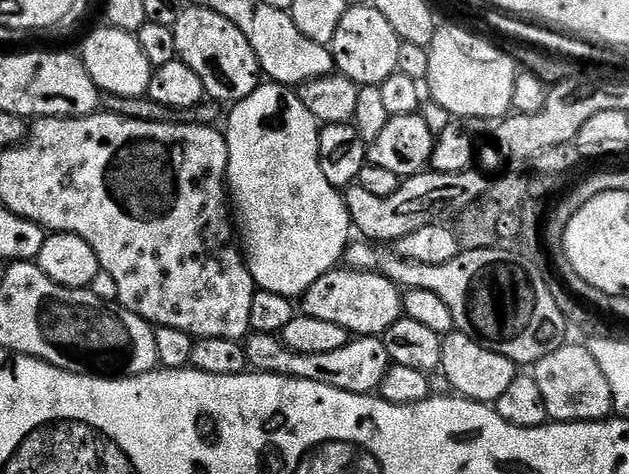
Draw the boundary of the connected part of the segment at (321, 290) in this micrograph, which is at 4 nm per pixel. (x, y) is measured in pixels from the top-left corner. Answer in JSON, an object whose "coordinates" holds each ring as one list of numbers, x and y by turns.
{"coordinates":[[337,268,318,276,318,280,310,284,302,296,302,314,305,318,338,324,352,336,383,336,390,324,404,314,404,294,401,287,381,274]]}

